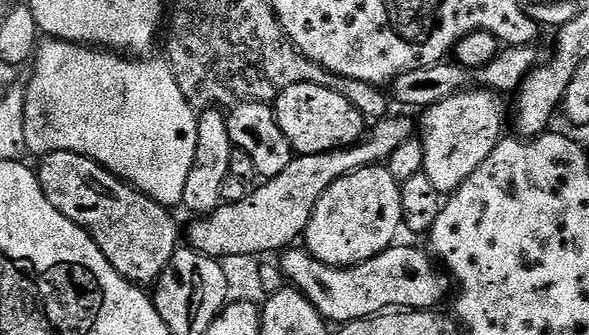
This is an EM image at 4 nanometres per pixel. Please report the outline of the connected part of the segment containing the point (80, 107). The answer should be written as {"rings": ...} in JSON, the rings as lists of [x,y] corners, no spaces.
{"rings":[[[44,41],[35,51],[35,75],[30,75],[27,84],[24,132],[28,151],[42,156],[51,150],[68,150],[91,158],[161,205],[178,207],[197,151],[197,110],[185,100],[176,71],[166,61],[151,57],[124,56],[77,42]]]}

